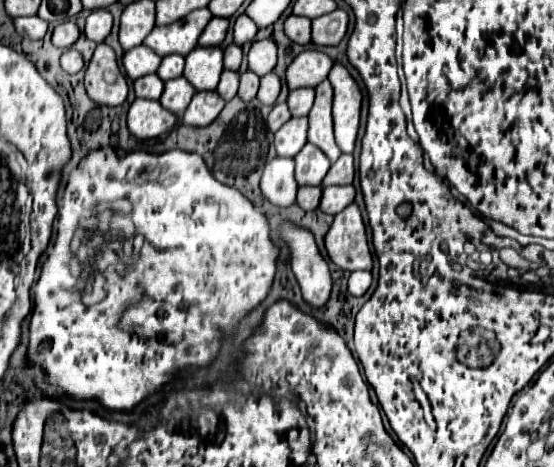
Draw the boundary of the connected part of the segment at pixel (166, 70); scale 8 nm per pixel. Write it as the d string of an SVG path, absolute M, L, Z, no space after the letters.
M166 55L158 67L158 77L162 81L174 79L174 77L182 75L182 69L184 69L184 57L182 55Z

